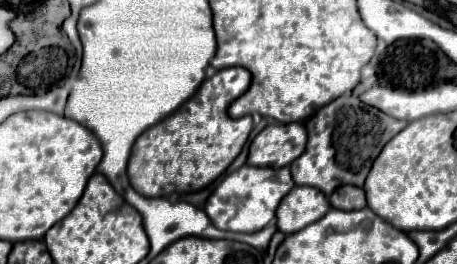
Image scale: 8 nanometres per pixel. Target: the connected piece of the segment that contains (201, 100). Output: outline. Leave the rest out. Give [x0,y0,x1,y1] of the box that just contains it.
[128,66,252,196]

